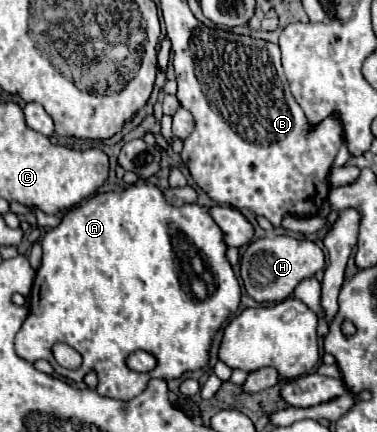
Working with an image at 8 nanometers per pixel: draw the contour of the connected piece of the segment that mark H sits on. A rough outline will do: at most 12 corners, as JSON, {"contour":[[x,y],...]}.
{"contour":[[288,235],[254,239],[240,277],[256,303],[280,303],[326,265]]}

